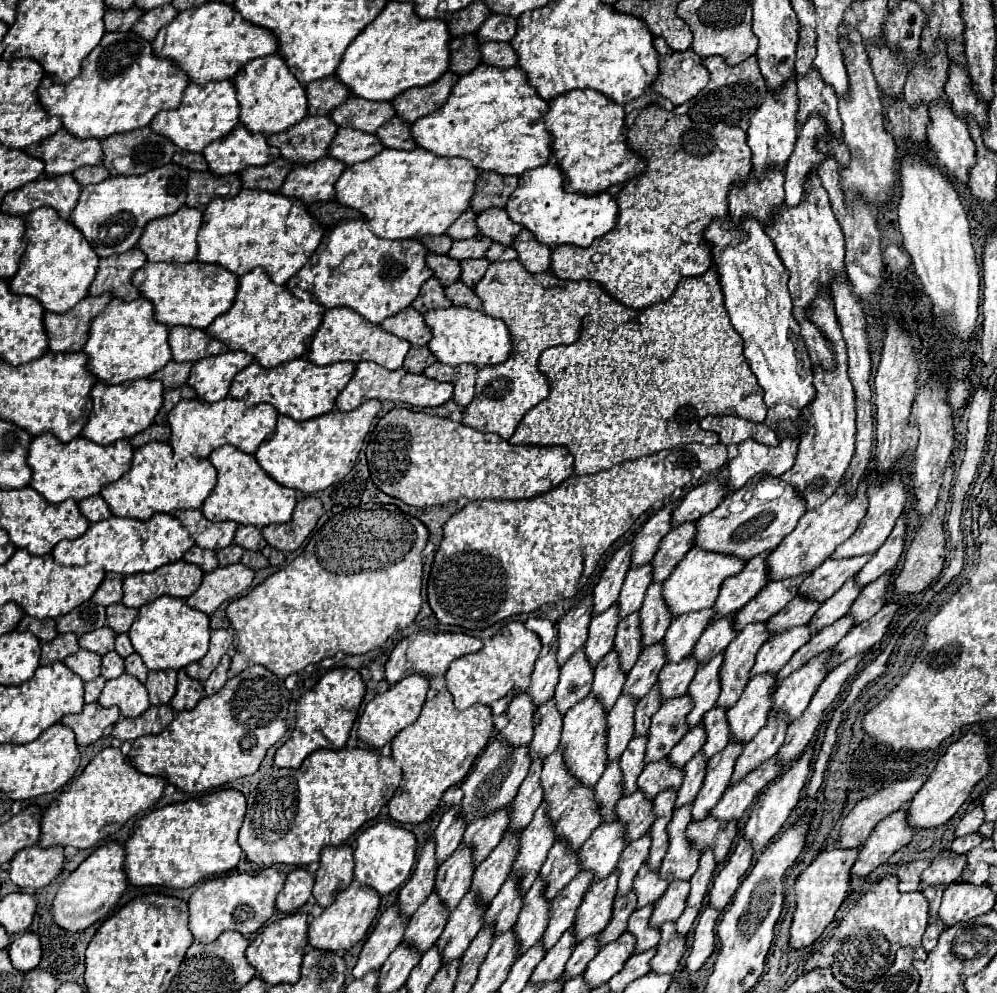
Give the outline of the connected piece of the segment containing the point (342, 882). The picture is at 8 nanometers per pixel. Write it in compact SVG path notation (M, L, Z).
M327 846L321 850L321 862L315 876L313 896L321 908L331 906L337 892L353 882L353 850L351 846Z

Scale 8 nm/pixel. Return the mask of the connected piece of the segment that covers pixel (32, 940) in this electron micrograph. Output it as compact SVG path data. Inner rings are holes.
M25 932L25 934L17 936L9 946L9 958L11 958L13 968L17 968L21 972L37 968L37 964L41 960L41 942L39 942L37 934Z

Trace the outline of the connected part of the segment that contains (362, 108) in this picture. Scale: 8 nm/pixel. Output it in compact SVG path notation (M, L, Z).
M349 96L349 100L333 108L329 118L339 128L353 128L373 134L381 124L393 118L393 106L389 102L369 102Z

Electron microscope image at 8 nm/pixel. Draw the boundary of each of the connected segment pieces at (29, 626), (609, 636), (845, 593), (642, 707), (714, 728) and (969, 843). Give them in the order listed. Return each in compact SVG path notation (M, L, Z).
M23 616L23 620L19 622L17 630L29 630L33 632L41 642L49 642L57 636L57 630L55 630L55 620L51 618L31 618L31 616Z
M617 602L593 618L593 622L589 626L589 638L585 642L585 652L593 666L597 666L597 662L613 648L617 624L619 624Z
M849 578L829 600L823 602L823 606L817 610L817 614L809 622L809 626L821 630L823 626L829 626L835 620L839 620L841 616L845 616L849 612L851 604L855 602L855 598L859 596L859 592L861 592L861 588L857 586L855 578Z
M655 684L637 704L635 710L635 736L641 736L641 732L649 730L651 724L651 716L659 710L661 706L661 692L659 692L659 684Z
M721 706L711 708L703 716L703 724L707 730L707 742L703 746L703 752L707 758L711 758L717 752L721 752L721 748L725 748L731 738L731 730L727 722L727 708L721 708Z
M975 832L975 834L969 834L969 836L963 836L963 838L955 838L953 844L951 844L951 850L955 854L967 854L971 848L975 848L977 844L981 844L981 836Z

